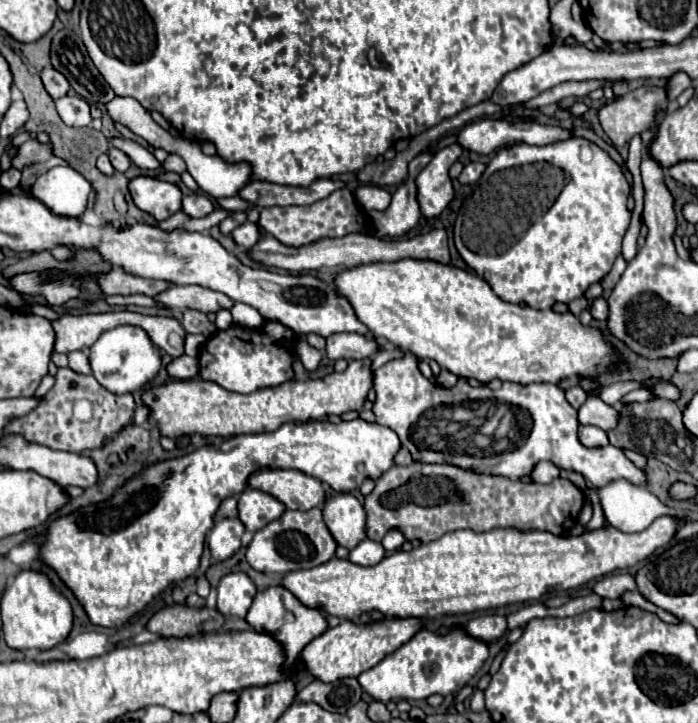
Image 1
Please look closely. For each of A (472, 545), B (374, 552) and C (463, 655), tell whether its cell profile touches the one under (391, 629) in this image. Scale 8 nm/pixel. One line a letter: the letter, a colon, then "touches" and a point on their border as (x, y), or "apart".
A: touches (406, 617)
B: apart
C: touches (391, 652)

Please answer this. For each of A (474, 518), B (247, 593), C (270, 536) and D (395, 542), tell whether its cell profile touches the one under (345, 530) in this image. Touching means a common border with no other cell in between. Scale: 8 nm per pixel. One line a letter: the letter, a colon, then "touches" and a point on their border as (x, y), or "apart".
A: touches (365, 520)
B: apart
C: touches (327, 527)
D: apart

